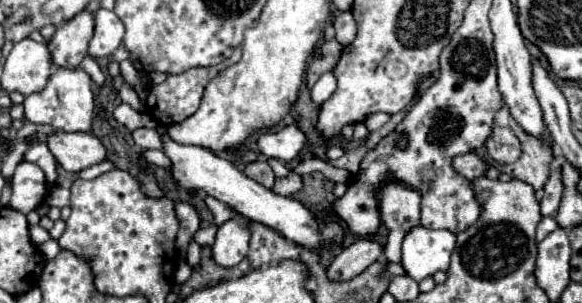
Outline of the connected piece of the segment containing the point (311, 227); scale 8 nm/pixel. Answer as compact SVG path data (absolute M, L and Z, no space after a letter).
M163 134L161 142L163 142L165 156L171 160L171 166L167 168L167 172L179 186L183 186L187 190L205 190L209 196L225 202L229 208L233 208L241 216L249 218L251 222L265 224L265 226L277 230L279 234L283 234L287 240L293 240L305 248L317 248L323 242L333 244L343 238L339 224L335 224L335 222L323 224L323 220L313 216L301 202L287 198L287 196L279 196L275 192L263 188L261 184L257 184L255 180L251 180L249 176L239 172L229 160L213 154L211 150L201 148L201 146L177 144L175 140L171 140L169 134Z

